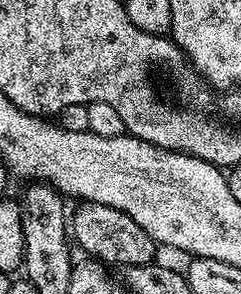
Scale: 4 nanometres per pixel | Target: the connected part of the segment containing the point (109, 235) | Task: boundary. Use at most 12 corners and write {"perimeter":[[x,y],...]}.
{"perimeter":[[82,202],[76,246],[108,267],[149,265],[157,243],[124,209]]}

